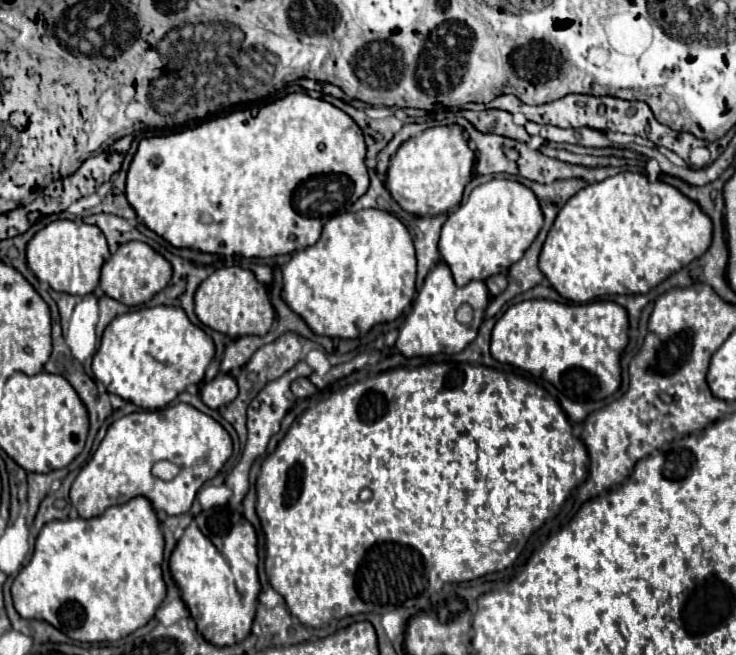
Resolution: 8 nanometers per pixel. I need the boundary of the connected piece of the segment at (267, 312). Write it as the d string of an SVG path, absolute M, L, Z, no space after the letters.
M240 266L214 270L196 290L196 316L204 326L218 330L230 338L246 334L266 334L274 322L274 308L270 304L264 284L260 284L252 270Z

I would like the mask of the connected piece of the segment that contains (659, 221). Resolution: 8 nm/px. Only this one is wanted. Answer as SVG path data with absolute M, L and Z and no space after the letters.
M620 172L602 182L588 184L578 190L558 212L548 238L540 252L540 270L570 302L590 302L608 294L646 294L672 272L682 270L702 256L712 242L712 220L702 212L698 202L684 196L678 188L656 180L652 182L640 172Z

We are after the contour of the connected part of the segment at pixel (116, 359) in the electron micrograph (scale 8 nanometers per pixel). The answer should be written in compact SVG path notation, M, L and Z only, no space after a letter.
M178 306L140 308L140 310L132 310L132 312L116 316L106 326L102 344L92 358L92 372L96 380L100 380L110 394L130 400L144 410L156 410L170 404L180 392L186 390L188 384L202 382L214 354L216 354L216 348L212 338L202 328L194 326L184 314L184 310L180 310Z

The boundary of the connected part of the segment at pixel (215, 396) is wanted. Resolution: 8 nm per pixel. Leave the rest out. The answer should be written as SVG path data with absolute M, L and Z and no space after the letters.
M218 374L212 382L206 382L200 388L200 396L206 406L222 408L230 404L238 394L238 384L230 374Z

